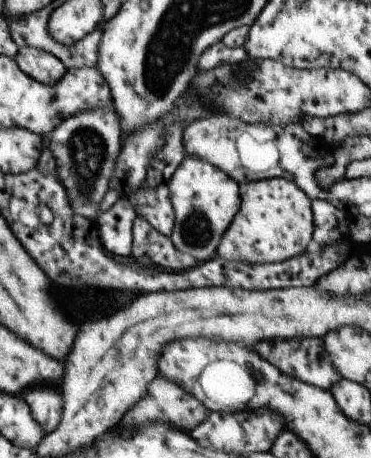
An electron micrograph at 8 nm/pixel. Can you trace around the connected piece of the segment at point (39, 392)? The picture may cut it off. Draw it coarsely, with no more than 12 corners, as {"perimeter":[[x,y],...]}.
{"perimeter":[[53,387],[23,393],[46,434],[57,429],[63,399]]}

